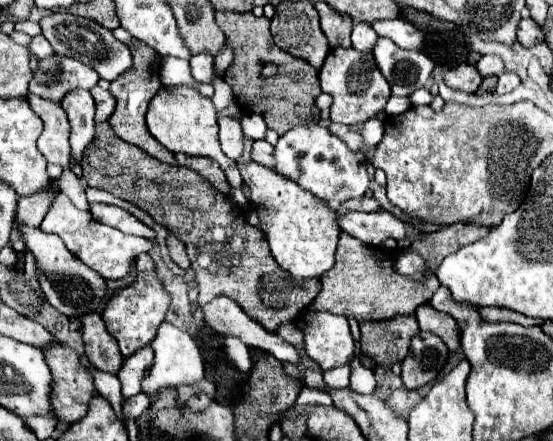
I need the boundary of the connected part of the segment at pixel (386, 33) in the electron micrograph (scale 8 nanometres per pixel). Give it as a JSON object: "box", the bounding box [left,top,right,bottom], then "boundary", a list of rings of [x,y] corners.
{"box":[371,19,423,49],"boundary":[[[383,19],[373,21],[371,27],[379,37],[387,37],[397,43],[401,49],[421,49],[423,47],[423,33],[415,29],[409,21],[403,19]]]}

